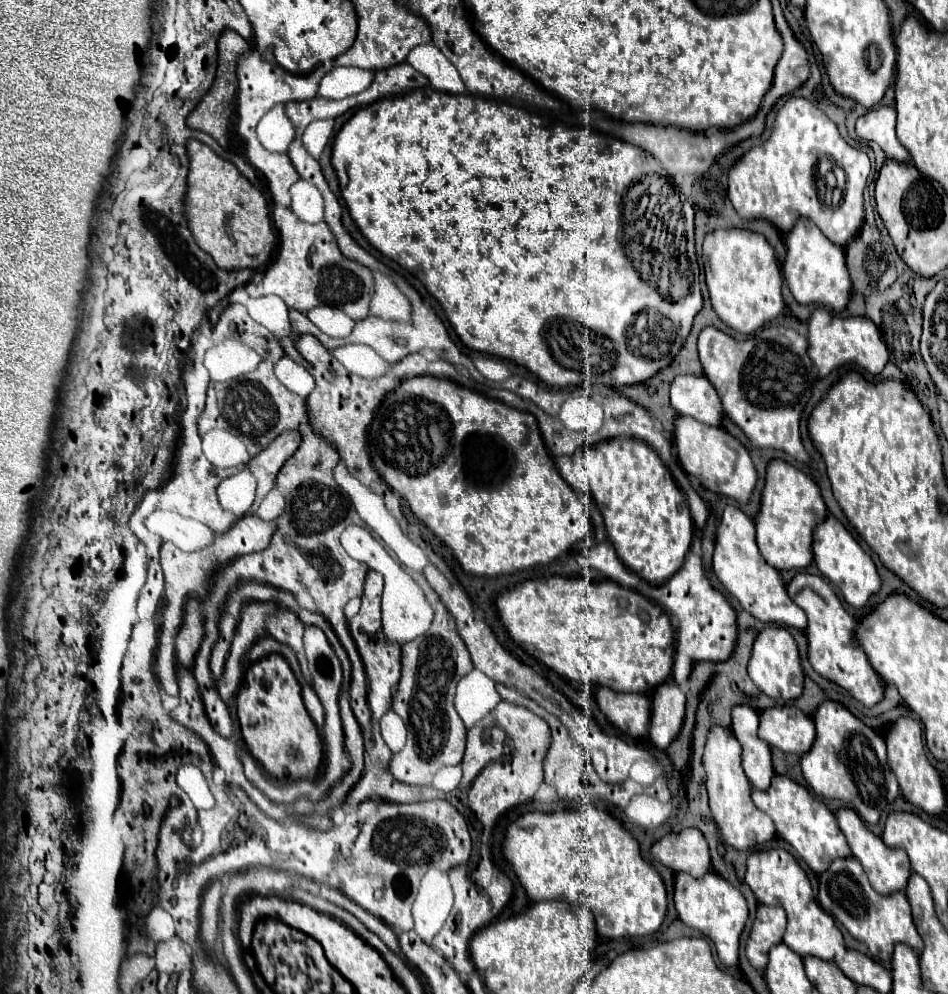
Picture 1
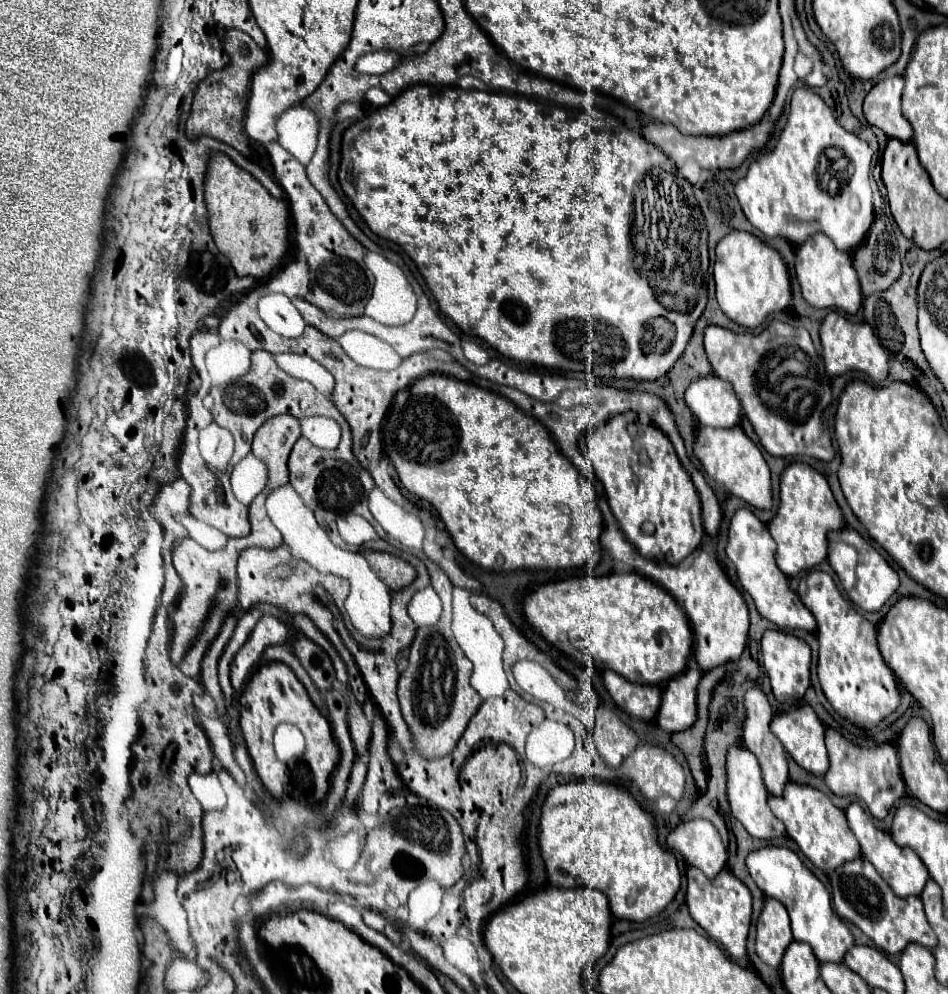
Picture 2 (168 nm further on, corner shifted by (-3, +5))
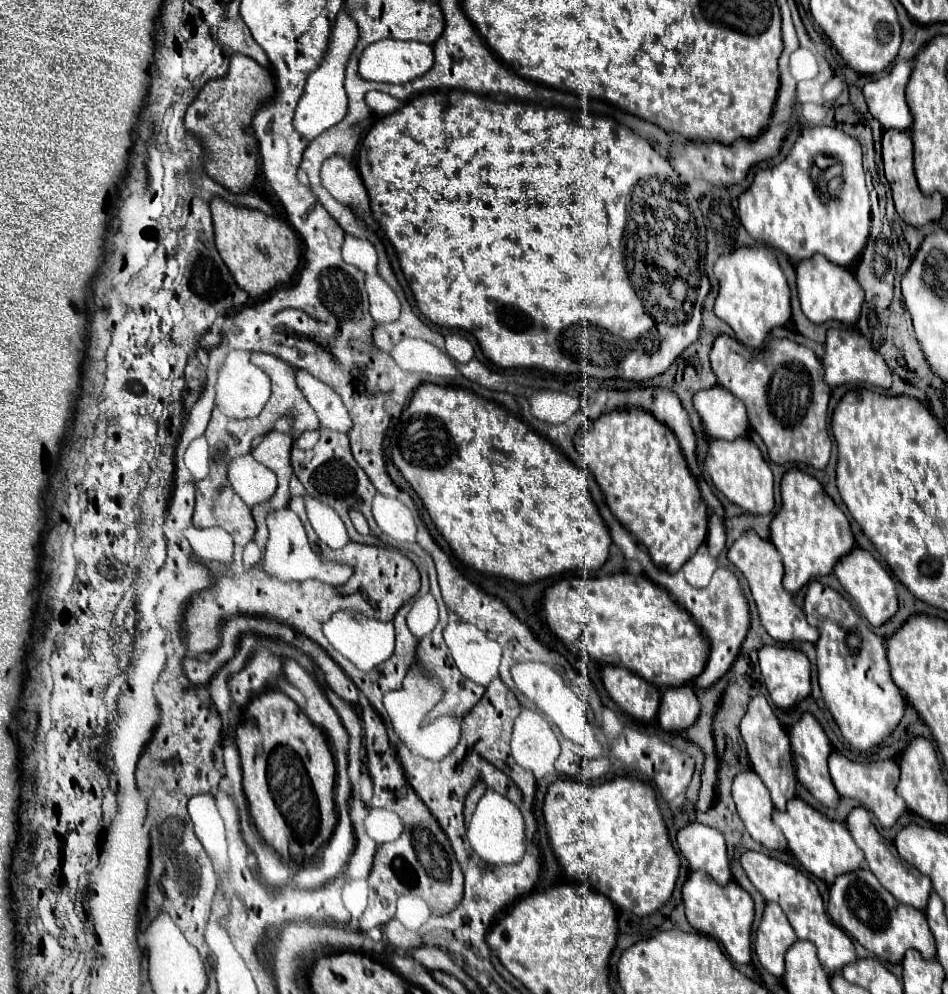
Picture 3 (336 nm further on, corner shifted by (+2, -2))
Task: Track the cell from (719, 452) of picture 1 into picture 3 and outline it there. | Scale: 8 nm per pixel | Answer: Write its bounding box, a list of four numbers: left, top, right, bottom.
[706,437,774,515]

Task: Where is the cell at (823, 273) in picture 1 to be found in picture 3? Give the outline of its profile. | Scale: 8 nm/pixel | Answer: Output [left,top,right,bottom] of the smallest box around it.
[796,255,864,325]

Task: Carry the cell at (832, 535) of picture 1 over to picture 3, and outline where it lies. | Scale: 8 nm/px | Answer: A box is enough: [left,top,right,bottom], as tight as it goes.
[834,549,898,627]

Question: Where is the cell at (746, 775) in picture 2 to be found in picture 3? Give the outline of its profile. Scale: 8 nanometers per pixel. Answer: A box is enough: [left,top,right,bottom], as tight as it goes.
[732,771,786,851]

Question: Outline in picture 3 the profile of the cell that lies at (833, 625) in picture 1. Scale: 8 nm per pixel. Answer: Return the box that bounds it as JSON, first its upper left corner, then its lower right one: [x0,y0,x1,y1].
[804,581,906,751]

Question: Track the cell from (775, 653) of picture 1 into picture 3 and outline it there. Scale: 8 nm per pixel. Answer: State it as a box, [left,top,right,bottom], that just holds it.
[758,645,810,709]

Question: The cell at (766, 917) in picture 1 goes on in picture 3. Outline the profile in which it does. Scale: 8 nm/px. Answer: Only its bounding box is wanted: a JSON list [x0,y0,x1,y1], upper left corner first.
[756,903,798,975]

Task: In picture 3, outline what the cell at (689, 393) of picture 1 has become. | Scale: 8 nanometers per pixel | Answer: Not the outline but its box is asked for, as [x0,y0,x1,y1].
[694,385,750,441]

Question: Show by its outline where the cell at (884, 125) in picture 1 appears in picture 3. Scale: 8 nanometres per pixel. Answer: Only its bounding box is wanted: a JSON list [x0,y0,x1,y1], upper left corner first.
[864,61,914,129]

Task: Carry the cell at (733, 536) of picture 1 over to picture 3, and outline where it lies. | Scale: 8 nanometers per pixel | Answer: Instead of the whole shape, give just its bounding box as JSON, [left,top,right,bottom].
[728,531,820,643]

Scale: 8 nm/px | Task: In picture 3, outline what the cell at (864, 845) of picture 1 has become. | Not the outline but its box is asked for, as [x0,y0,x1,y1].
[846,805,932,911]

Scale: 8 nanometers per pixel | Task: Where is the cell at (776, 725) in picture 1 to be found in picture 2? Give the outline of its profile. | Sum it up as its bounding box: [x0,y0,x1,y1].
[771,706,829,776]

